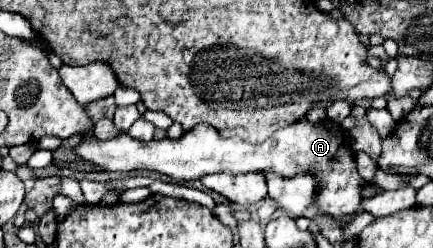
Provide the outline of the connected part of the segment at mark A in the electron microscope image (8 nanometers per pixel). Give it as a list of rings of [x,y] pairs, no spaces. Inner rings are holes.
[[[307,119],[295,121],[293,125],[279,129],[259,145],[245,143],[237,137],[225,139],[211,125],[195,125],[195,129],[185,131],[181,139],[165,137],[141,143],[129,137],[127,133],[121,133],[107,141],[85,139],[75,147],[75,151],[85,161],[91,161],[105,171],[129,173],[135,169],[149,169],[181,181],[199,181],[209,173],[221,173],[221,171],[235,175],[271,171],[283,177],[295,177],[309,171],[315,179],[313,207],[331,217],[355,215],[363,199],[361,189],[365,179],[357,171],[349,131],[345,131],[343,127],[335,127],[329,121],[323,123],[311,123]]]

